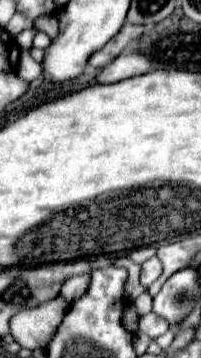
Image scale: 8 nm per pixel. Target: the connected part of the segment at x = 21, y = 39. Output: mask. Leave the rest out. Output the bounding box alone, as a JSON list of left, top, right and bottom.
[16,26,38,49]

